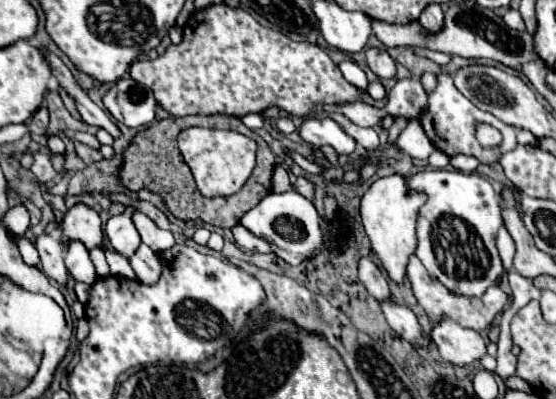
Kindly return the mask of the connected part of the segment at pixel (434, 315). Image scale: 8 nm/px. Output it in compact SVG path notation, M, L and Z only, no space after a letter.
M412 256L410 264L408 264L408 280L412 284L412 290L414 290L414 296L416 296L418 304L424 308L430 322L440 322L444 316L448 316L450 320L454 320L462 328L470 328L470 330L476 330L476 332L488 330L492 326L492 320L496 318L496 314L506 308L508 298L510 298L498 286L488 288L488 292L482 298L456 298L456 294L448 294L448 290L444 290L444 286L440 286L440 282L436 282L436 278L432 278L428 274L428 270L424 270L422 262L416 256Z

